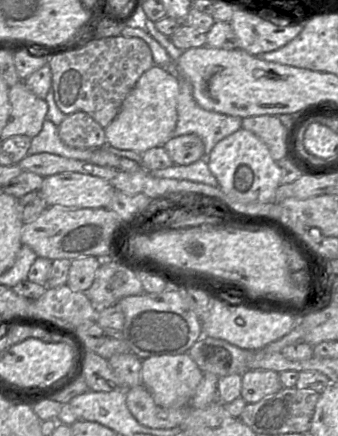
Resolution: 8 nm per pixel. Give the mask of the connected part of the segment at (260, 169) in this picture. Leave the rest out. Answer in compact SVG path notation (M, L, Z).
M241 127L226 136L213 147L207 163L220 188L229 197L237 198L242 203L276 202L275 192L281 185L281 170L268 146L255 133Z

